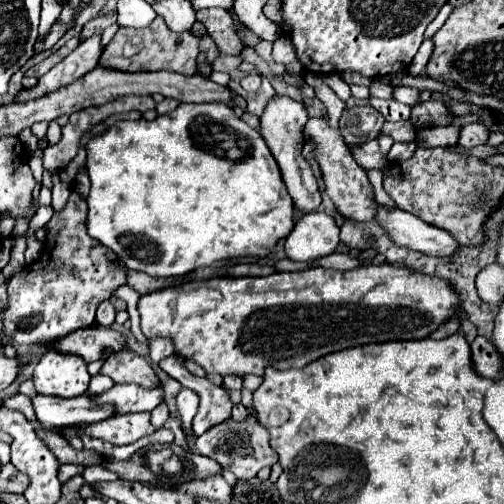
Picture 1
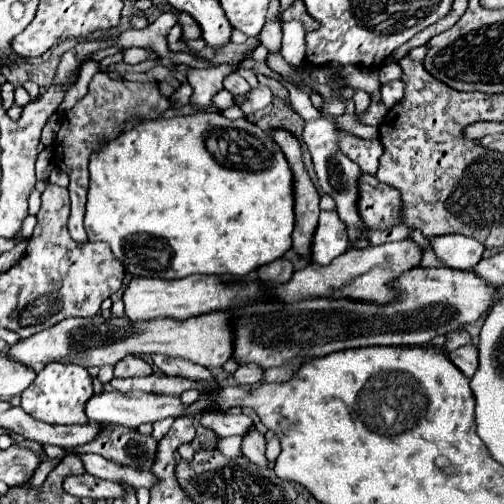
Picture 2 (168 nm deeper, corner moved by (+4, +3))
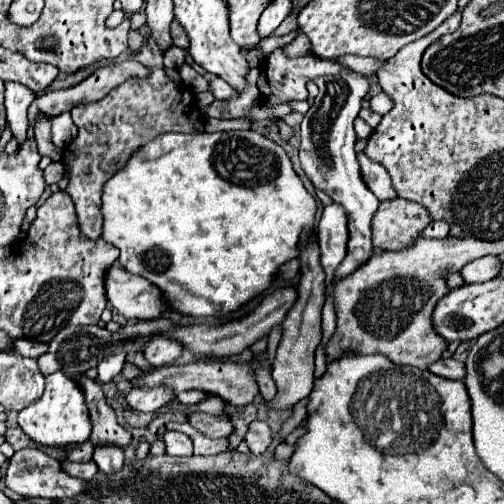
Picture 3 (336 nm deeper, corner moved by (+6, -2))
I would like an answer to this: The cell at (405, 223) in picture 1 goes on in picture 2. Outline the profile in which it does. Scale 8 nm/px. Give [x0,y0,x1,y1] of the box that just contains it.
[431,236,485,270]

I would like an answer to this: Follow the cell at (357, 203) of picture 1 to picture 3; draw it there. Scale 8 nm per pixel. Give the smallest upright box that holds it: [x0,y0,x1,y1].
[373,197,431,251]

